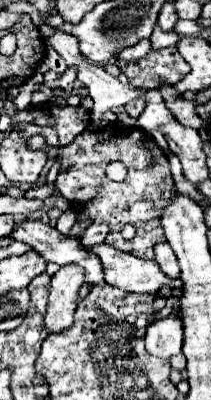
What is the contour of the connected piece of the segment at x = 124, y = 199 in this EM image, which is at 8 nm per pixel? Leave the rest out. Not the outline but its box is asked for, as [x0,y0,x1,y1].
[56,123,176,259]

